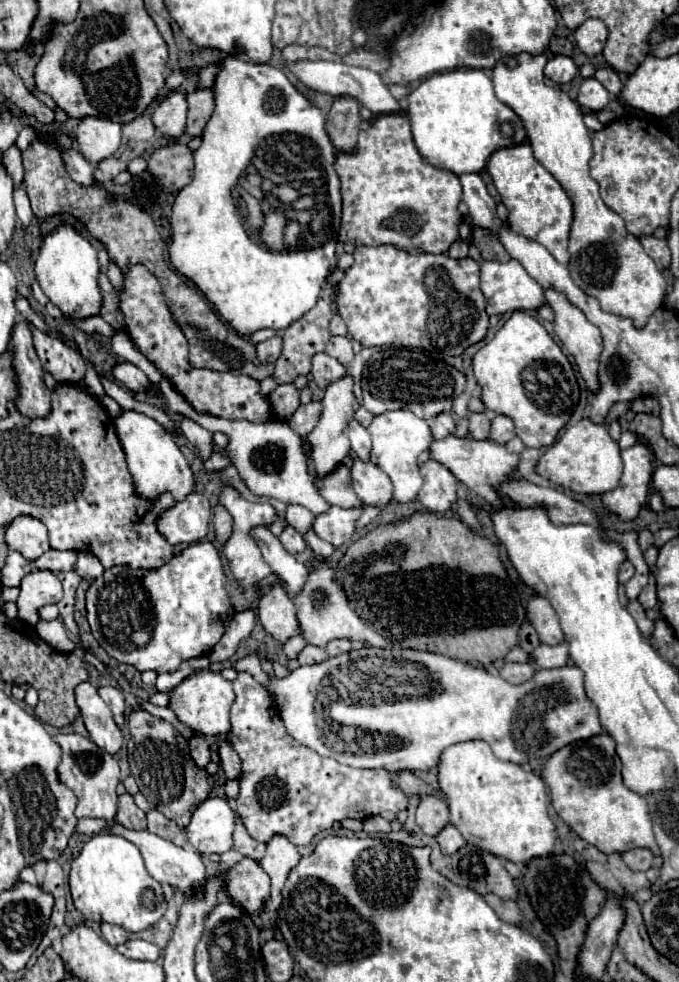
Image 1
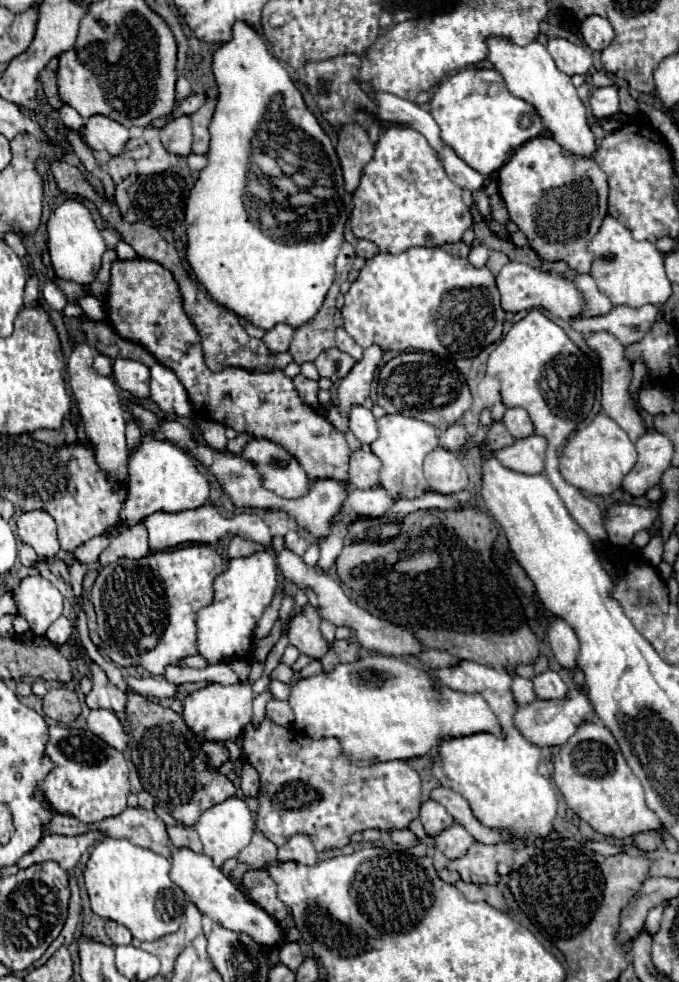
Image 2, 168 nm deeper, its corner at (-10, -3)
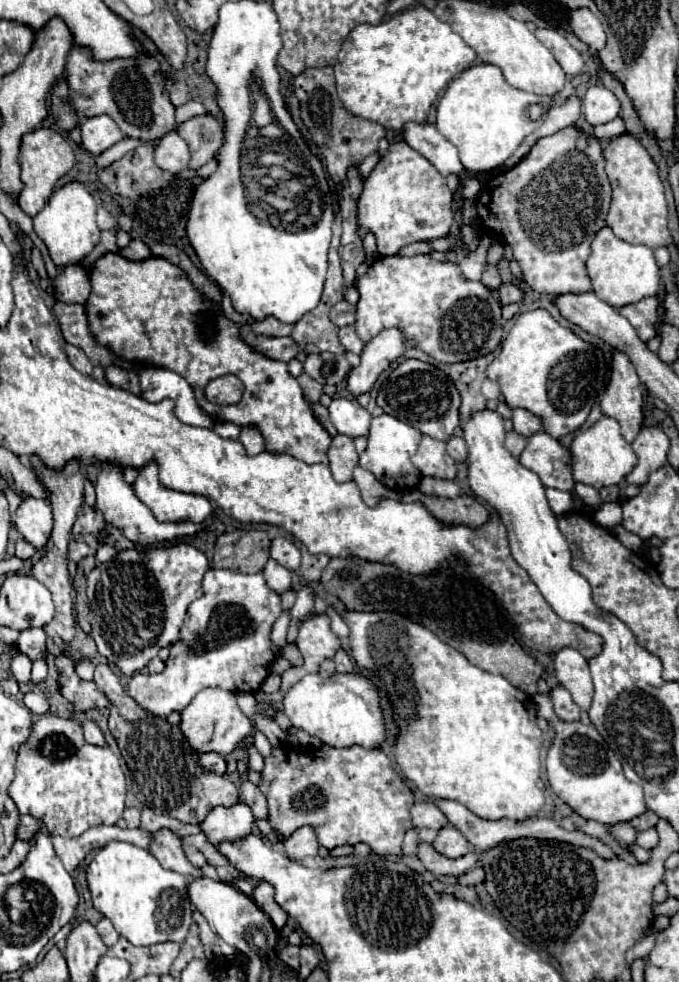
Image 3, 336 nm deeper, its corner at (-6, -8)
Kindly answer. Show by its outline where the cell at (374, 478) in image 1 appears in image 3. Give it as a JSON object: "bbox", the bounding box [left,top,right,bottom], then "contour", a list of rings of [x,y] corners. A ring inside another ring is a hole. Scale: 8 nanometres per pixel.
{"bbox":[328,435,358,483],"contour":[[[336,435],[328,449],[328,459],[330,459],[330,471],[336,481],[344,483],[354,479],[352,473],[354,473],[354,467],[358,465],[358,453],[350,437]]]}

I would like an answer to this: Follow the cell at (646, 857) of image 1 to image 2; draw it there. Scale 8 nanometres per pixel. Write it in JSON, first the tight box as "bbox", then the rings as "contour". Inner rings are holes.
{"bbox":[634,832,662,852],"contour":[[[640,832],[638,836],[634,836],[634,844],[642,852],[652,852],[662,844],[662,836],[660,836],[660,832]]]}

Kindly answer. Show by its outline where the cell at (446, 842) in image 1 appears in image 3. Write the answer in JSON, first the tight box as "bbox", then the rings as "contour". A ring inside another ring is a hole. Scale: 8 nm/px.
{"bbox":[432,825,470,859],"contour":[[[446,825],[438,831],[438,837],[434,839],[432,847],[450,859],[464,857],[470,851],[470,843],[466,841],[466,837],[452,825]]]}

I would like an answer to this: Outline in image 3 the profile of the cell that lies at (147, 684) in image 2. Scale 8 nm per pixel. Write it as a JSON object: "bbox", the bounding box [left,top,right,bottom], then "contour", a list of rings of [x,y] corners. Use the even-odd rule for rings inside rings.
{"bbox":[128,569,282,715],"contour":[[[208,569],[202,581],[204,597],[188,607],[180,639],[170,647],[166,669],[158,675],[136,673],[128,685],[134,701],[158,715],[182,711],[198,691],[220,687],[226,691],[256,691],[268,677],[274,649],[268,633],[282,613],[280,595],[268,589],[262,573],[246,575],[228,569]]]}

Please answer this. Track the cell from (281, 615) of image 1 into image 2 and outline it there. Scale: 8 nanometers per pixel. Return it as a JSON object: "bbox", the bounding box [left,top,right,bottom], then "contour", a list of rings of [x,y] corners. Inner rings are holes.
{"bbox":[288,604,332,658],"contour":[[[308,604],[302,608],[300,614],[296,614],[288,630],[290,644],[310,658],[322,658],[332,648],[332,644],[326,642],[320,634],[320,620],[322,618],[318,610]]]}

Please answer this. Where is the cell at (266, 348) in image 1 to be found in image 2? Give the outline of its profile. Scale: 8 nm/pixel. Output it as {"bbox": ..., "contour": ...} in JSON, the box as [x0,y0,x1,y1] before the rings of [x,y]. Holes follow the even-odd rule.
{"bbox":[262,324,294,352],"contour":[[[276,324],[272,330],[264,334],[262,340],[270,348],[270,352],[286,352],[292,336],[294,336],[294,328],[290,328],[288,324]]]}

